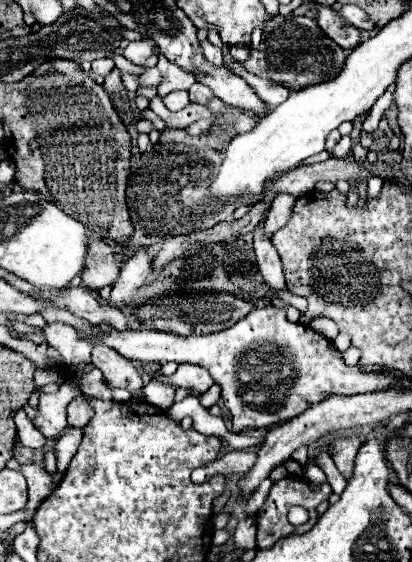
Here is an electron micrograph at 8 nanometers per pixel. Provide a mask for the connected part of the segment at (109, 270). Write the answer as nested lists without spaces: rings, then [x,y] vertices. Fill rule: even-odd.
[[[102,238],[90,240],[86,268],[82,272],[82,284],[94,292],[100,292],[102,288],[116,284],[118,276],[120,276],[120,264],[116,262],[114,250]]]

